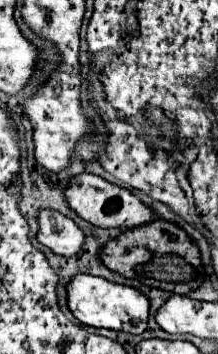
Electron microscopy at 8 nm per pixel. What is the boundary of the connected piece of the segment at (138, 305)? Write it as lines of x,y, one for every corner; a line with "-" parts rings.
75,275
67,283
67,305
75,319
83,325
89,327
105,327
113,331
125,331
133,335
141,335
147,329
147,319
149,319
149,299
135,291
133,287
125,285
115,285
103,277
93,277
93,275

